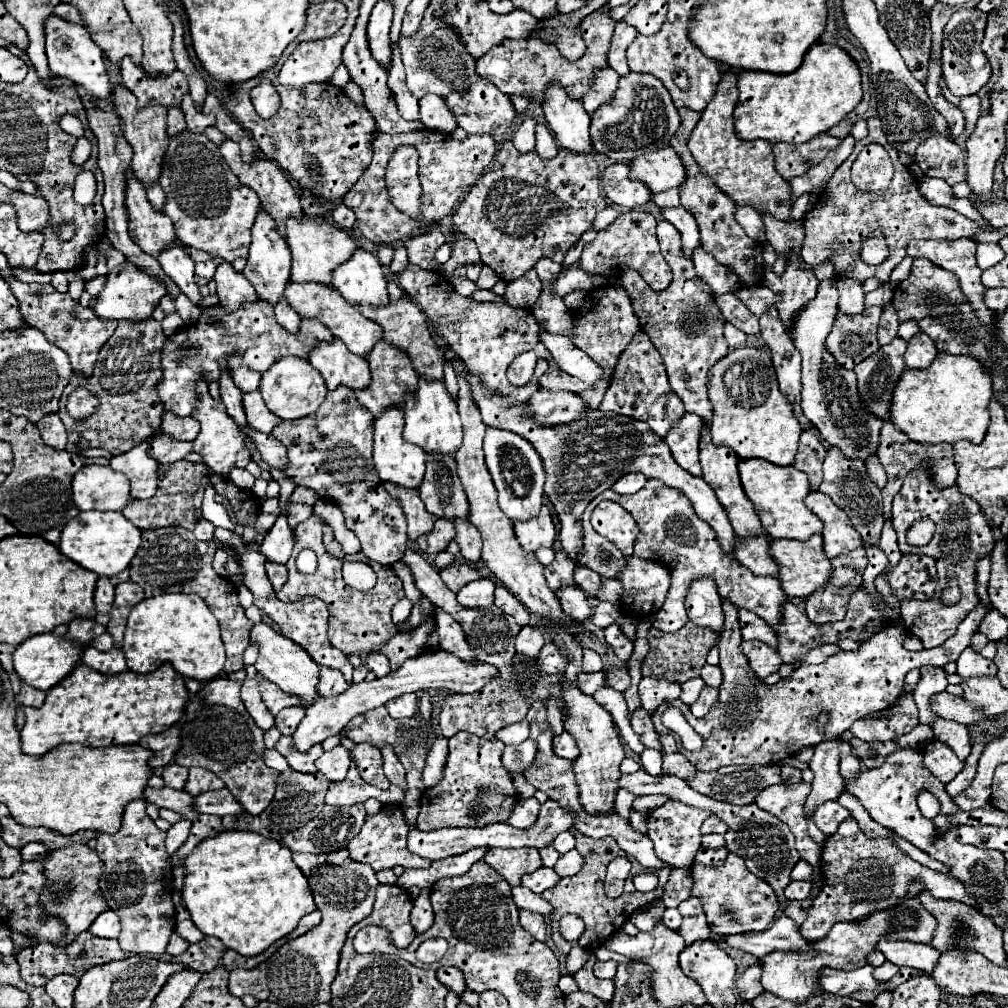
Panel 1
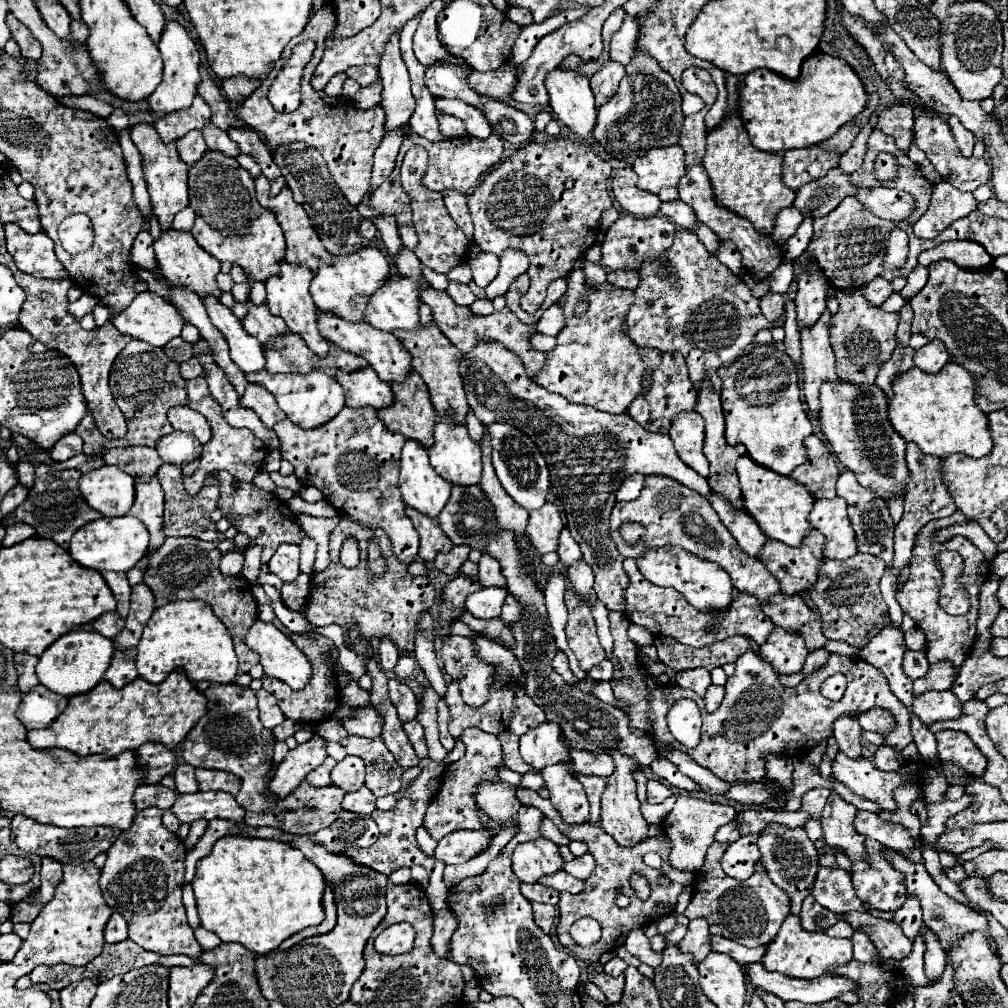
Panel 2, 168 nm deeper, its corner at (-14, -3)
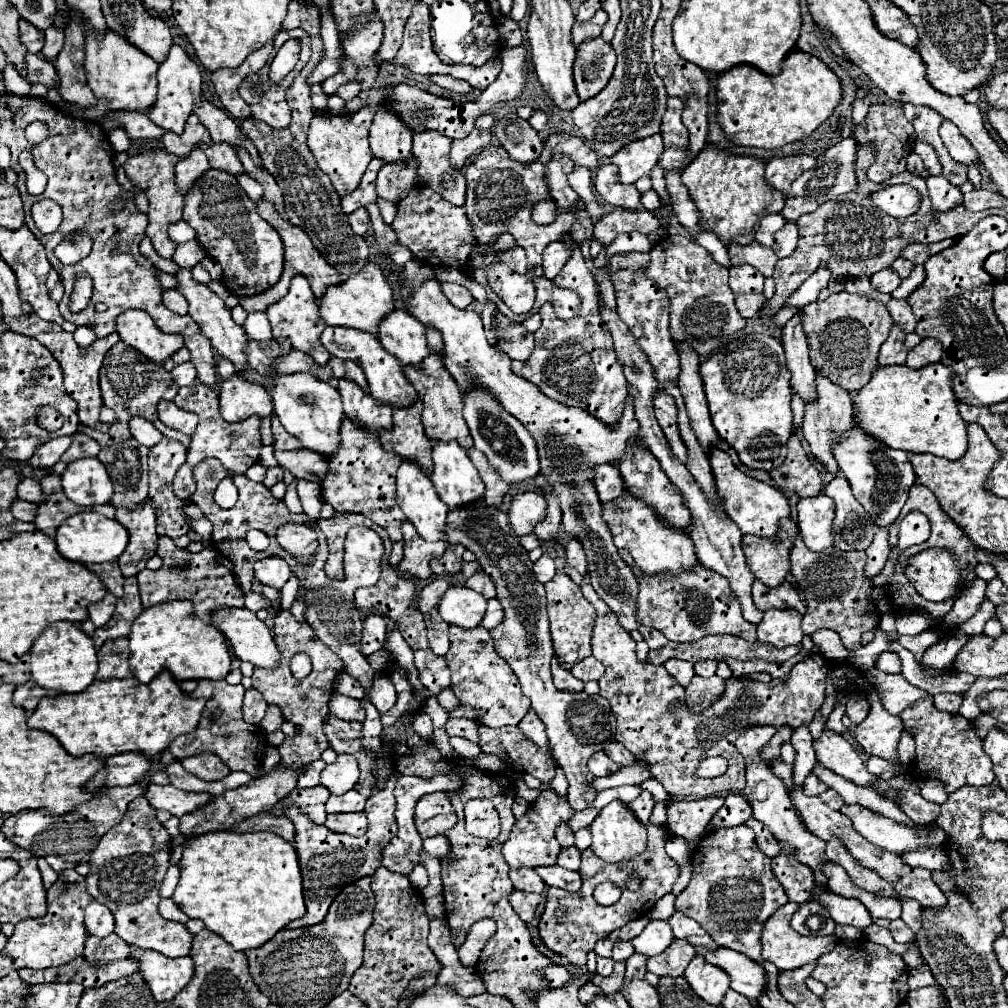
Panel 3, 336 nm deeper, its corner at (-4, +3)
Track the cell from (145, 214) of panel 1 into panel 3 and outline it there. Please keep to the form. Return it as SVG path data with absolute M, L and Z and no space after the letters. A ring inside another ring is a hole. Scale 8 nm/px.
M179 267L179 271L173 275L177 279L177 289L187 301L189 301L189 315L199 323L201 331L209 337L213 349L223 355L225 359L233 361L235 369L237 371L243 371L247 367L247 357L245 357L245 341L247 341L247 335L243 331L241 325L237 325L233 319L231 319L231 311L225 307L223 299L217 297L205 283L197 281L193 275L191 275L191 269L185 269L185 267Z

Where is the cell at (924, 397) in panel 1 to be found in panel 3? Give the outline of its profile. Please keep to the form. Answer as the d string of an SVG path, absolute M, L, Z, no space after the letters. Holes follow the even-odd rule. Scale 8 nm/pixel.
M941 363L909 369L907 365L879 367L871 381L853 397L861 427L893 449L909 453L931 453L957 461L965 455L967 423L959 415L959 401L953 393L953 369Z

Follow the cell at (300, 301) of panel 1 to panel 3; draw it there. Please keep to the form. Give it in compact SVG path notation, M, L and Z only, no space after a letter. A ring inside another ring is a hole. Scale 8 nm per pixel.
M325 327L321 333L321 343L333 357L351 359L363 367L367 381L369 381L369 391L375 399L385 401L389 405L399 405L399 407L409 407L409 405L413 405L413 401L417 401L417 391L403 375L401 363L397 361L395 355L391 355L383 349L383 345L379 343L379 339L373 333L351 329L351 327Z

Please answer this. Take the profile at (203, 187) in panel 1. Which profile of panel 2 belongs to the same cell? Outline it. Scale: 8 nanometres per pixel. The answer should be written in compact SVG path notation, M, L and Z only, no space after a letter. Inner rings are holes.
M207 151L201 161L197 161L189 169L189 207L197 213L193 235L195 241L215 259L219 261L231 261L243 267L249 279L265 283L267 277L279 275L279 263L285 259L285 243L283 243L283 231L279 223L275 221L275 215L263 207L259 207L255 199L255 183L251 175L237 163L233 157L225 157L219 151Z

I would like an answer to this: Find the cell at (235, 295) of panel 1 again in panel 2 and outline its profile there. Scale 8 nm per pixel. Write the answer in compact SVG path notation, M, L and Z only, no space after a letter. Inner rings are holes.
M251 301L247 303L247 317L243 319L243 327L249 335L253 335L255 339L259 339L261 347L265 347L269 343L271 337L279 337L279 335L285 335L289 329L287 325L283 323L283 319L275 317L269 313L267 305L261 305L261 307L255 307Z

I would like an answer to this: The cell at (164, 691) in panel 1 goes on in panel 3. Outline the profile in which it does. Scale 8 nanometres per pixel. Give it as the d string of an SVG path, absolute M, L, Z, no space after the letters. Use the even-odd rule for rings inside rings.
M161 671L149 685L139 685L135 677L109 679L93 681L77 695L59 693L57 697L45 697L27 719L27 727L55 735L73 757L95 753L105 759L125 751L143 751L153 757L165 751L175 737L191 733L203 707L205 699L183 695L173 675Z

